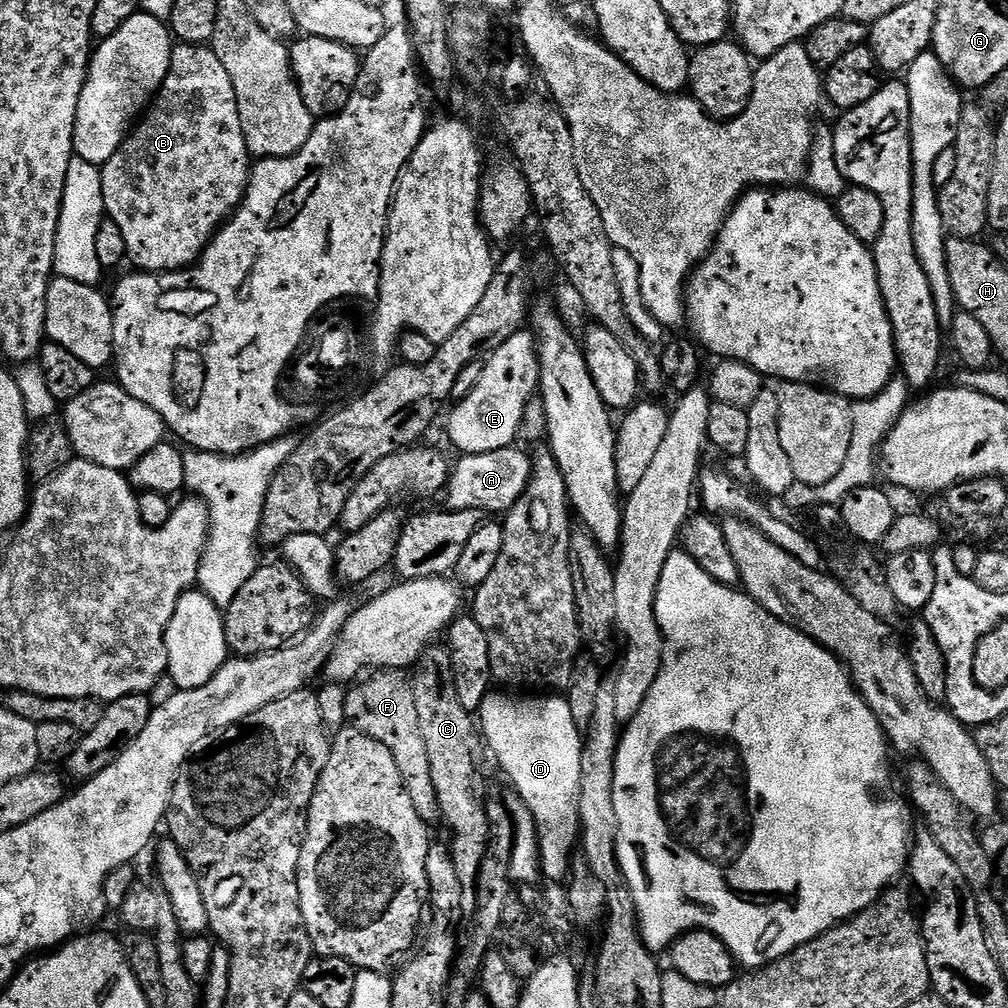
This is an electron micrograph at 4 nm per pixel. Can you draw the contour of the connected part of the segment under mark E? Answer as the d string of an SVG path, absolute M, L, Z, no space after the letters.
M521 330L514 334L503 346L487 357L484 369L476 380L476 385L468 392L468 397L457 406L448 420L448 436L452 444L464 454L482 454L517 443L520 423L524 411L537 395L540 386L540 354L533 333Z

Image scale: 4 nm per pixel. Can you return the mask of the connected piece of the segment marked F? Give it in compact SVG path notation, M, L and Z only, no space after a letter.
M403 669L375 671L361 687L353 685L346 693L345 716L358 731L382 742L394 755L400 776L405 780L410 800L419 817L427 824L441 817L436 788L430 773L430 760L424 736L420 731L415 690L411 677Z

